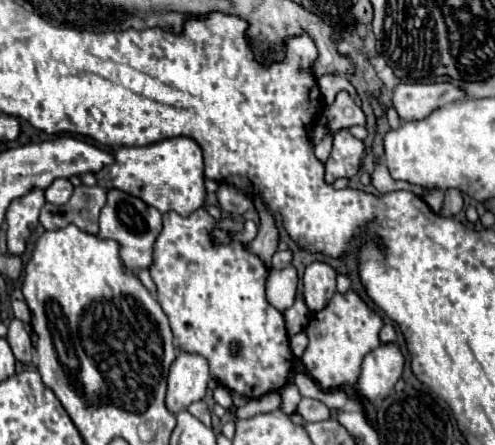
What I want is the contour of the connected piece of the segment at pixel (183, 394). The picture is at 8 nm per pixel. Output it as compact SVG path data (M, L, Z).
M177 353L167 379L167 409L177 415L191 403L201 401L209 383L207 359L195 353Z

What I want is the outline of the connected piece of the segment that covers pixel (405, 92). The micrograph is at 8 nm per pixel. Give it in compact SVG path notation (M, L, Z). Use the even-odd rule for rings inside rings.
M399 83L393 91L393 107L403 121L421 121L433 109L467 99L459 85L439 83Z

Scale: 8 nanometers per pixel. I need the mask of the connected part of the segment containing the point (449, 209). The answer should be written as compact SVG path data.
M447 189L439 215L441 217L455 217L461 209L463 209L463 195L461 195L461 191L459 189Z

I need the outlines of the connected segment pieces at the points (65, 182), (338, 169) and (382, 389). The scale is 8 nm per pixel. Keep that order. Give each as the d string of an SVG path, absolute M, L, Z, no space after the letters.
M55 179L47 189L45 189L45 199L53 205L65 205L73 193L73 185L69 179Z
M341 129L333 139L331 155L325 163L325 181L333 183L335 179L351 179L359 173L365 159L365 143L353 137L347 129Z
M385 343L365 355L361 377L359 377L359 391L369 401L377 397L385 397L403 375L405 369L405 355L397 343Z

